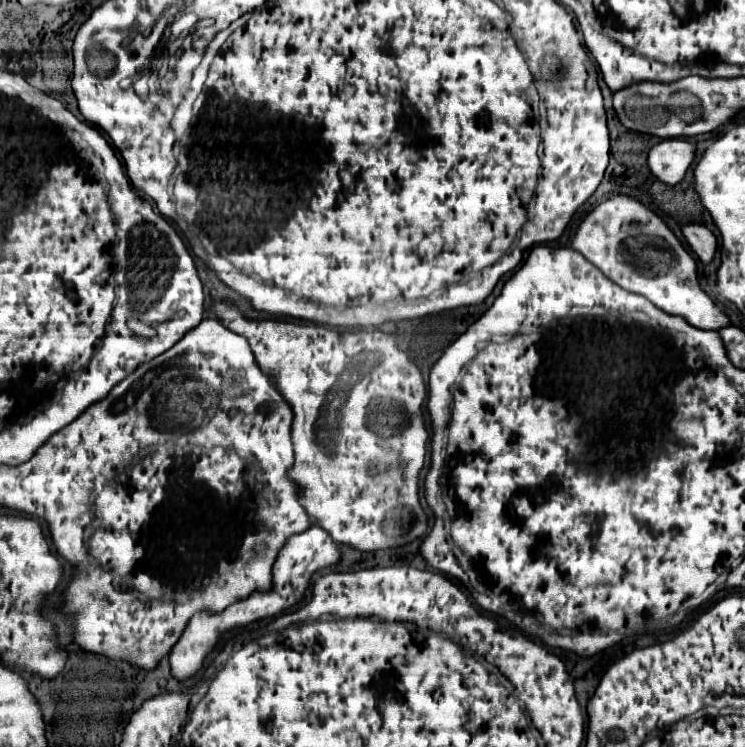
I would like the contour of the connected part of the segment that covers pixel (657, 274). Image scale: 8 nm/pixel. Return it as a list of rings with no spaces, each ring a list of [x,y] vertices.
[[[613,196],[601,202],[581,222],[571,246],[623,290],[645,296],[663,312],[681,316],[695,328],[721,330],[729,324],[729,318],[701,290],[691,254],[655,212],[631,196]]]

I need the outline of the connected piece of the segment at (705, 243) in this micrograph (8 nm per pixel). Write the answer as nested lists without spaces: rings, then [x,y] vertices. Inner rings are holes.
[[[687,224],[681,228],[681,232],[683,232],[687,244],[691,246],[691,250],[697,254],[697,258],[703,264],[709,264],[717,250],[717,238],[713,236],[713,232],[701,224]]]

